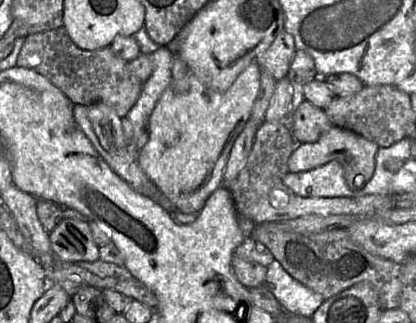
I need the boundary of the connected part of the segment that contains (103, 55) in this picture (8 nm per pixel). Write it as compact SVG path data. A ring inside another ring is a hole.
M64 28L31 33L17 58L17 66L31 69L47 78L60 89L73 104L105 103L122 118L137 102L144 82L134 76L128 62L109 48L85 50L79 48Z

